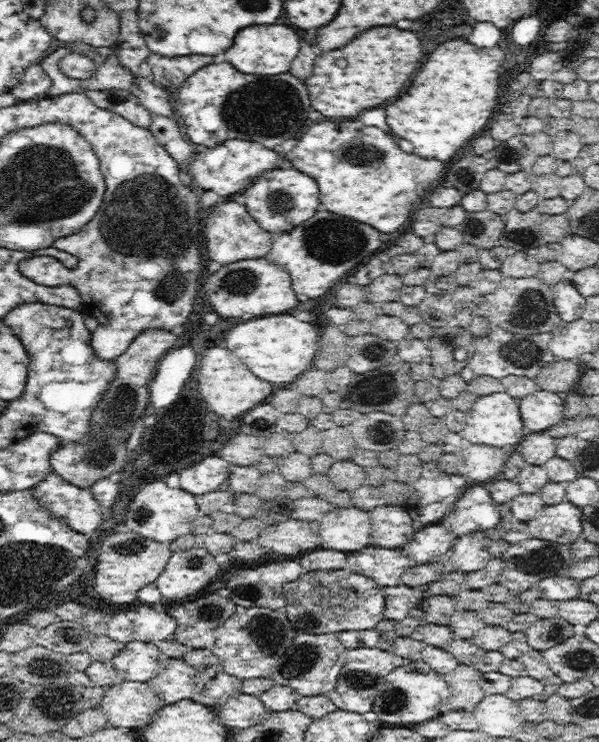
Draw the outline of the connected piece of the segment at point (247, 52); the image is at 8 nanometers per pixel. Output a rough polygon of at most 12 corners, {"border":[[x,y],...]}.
{"border":[[284,24],[236,34],[226,60],[248,74],[282,74],[300,48]]}

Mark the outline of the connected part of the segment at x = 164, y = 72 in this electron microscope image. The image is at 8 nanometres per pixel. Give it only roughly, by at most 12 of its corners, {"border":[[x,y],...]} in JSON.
{"border":[[151,52],[149,64],[160,86],[179,87],[198,68],[212,62],[198,58],[165,57]]}

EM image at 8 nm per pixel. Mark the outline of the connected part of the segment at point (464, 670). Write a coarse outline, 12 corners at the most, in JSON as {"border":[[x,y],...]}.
{"border":[[458,663],[443,674],[448,708],[473,712],[486,695],[483,674]]}

